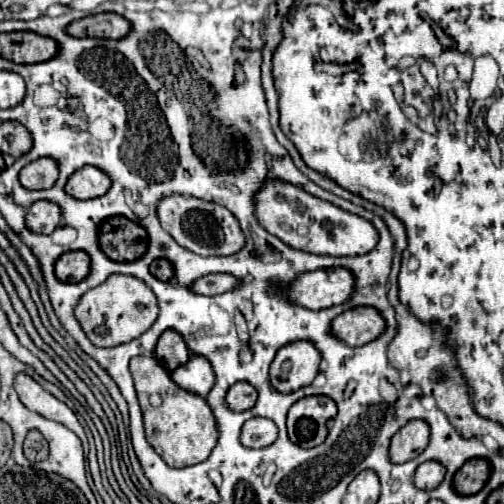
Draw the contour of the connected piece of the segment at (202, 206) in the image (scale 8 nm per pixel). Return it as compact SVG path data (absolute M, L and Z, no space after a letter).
M173 194L159 202L157 214L159 214L161 226L175 238L175 242L199 256L231 256L245 246L245 234L237 218L227 208L215 202Z

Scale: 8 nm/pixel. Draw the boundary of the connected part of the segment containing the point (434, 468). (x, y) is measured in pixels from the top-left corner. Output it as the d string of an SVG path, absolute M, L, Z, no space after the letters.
M429 460L423 462L417 470L415 470L415 486L417 488L425 488L425 490L433 490L437 488L445 478L445 466L437 460Z

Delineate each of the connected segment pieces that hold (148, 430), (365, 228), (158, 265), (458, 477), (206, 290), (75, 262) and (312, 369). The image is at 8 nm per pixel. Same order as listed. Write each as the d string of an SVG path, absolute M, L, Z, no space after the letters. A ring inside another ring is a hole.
M137 356L131 360L131 374L139 396L147 442L153 450L175 468L205 462L219 440L217 420L207 400L195 392L183 390L171 378L171 372L155 356Z
M267 182L255 196L255 202L257 218L265 230L281 238L285 244L305 252L327 256L359 256L371 252L379 242L379 232L369 220L351 214L327 200L311 196L309 192L287 182Z
M165 258L155 260L155 262L151 264L151 274L155 274L155 278L159 278L159 280L171 280L171 278L175 276L173 264L171 264L169 260L165 260Z
M473 458L457 470L453 478L453 486L459 494L465 494L465 496L477 494L489 480L489 474L491 474L489 462L483 458Z
M207 274L203 278L199 278L199 282L195 282L193 290L197 294L205 294L205 296L215 296L215 294L223 294L233 290L239 284L239 278L231 276L231 274Z
M65 252L55 264L55 276L61 282L81 282L91 270L91 258L87 252Z
M297 340L283 346L269 370L271 384L279 392L295 392L309 386L319 372L321 352L309 340Z

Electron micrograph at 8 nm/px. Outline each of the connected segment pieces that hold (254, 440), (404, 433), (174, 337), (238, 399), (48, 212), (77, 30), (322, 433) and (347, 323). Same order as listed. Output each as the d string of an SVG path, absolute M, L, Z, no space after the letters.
M251 418L243 424L241 444L247 448L265 448L277 438L277 426L269 418Z
M411 420L407 422L391 440L389 458L395 464L403 464L419 456L429 444L429 424L425 420Z
M165 330L157 342L155 356L159 360L165 360L165 366L169 370L175 370L177 366L181 366L183 362L189 360L189 348L179 332Z
M237 382L227 392L227 404L237 412L249 410L255 404L255 400L257 400L257 390L249 382Z
M37 200L27 212L27 228L37 234L51 234L63 224L61 206L49 200Z
M105 12L105 14L93 14L81 20L75 20L67 26L67 32L77 38L109 38L109 40L121 40L131 32L131 22L119 14Z
M307 396L297 400L287 414L291 442L301 448L313 448L327 436L327 420L337 416L337 404L329 396Z
M371 306L347 310L333 322L333 334L349 346L363 346L379 338L383 330L385 330L385 320L379 314L379 310Z

